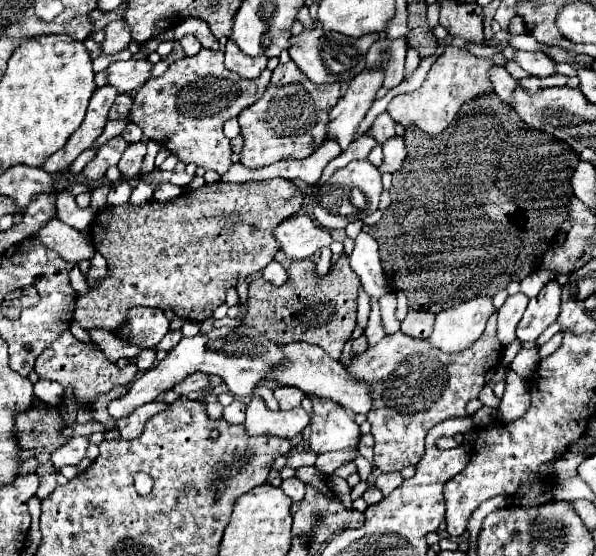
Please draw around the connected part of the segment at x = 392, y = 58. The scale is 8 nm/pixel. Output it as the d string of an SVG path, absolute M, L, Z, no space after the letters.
M377 40L367 54L367 68L385 70L385 88L395 88L405 78L405 50L407 42L401 40Z

